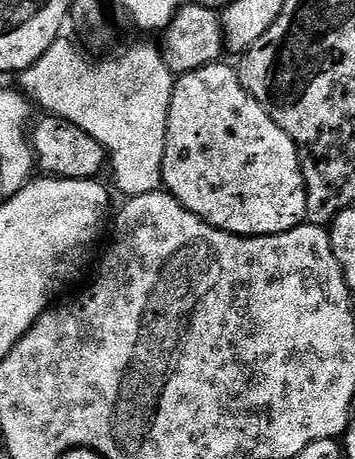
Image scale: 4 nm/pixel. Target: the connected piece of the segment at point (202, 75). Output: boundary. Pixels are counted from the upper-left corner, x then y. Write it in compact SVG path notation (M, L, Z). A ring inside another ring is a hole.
M224 64L207 65L189 73L179 74L176 78L174 95L170 103L168 130L166 131L163 188L172 196L177 197L182 205L194 215L198 215L206 223L210 223L227 233L233 233L239 237L269 237L270 235L285 233L294 227L305 224L308 216L308 184L304 182L304 172L300 166L300 151L290 139L290 135L286 135L286 131L282 131L282 127L278 127L278 123L274 123L274 119L270 119L270 115L266 115L263 107L244 90L239 72L233 66L231 69L230 66Z

